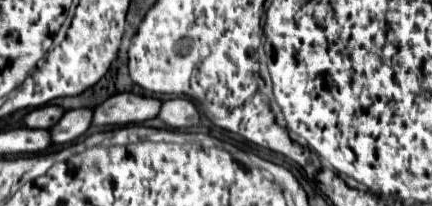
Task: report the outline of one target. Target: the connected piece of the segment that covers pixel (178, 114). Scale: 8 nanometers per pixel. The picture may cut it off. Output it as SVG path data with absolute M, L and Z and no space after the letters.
M178 97L162 101L158 119L162 119L172 129L186 129L200 121L200 113L192 101Z

